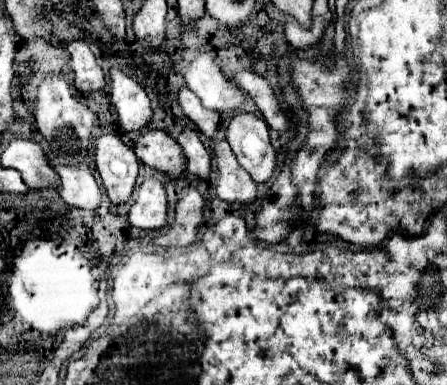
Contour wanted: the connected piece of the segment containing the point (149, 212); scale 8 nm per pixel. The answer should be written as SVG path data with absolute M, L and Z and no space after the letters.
M147 178L137 192L137 200L129 210L129 224L143 230L163 228L167 222L167 194L157 178Z

